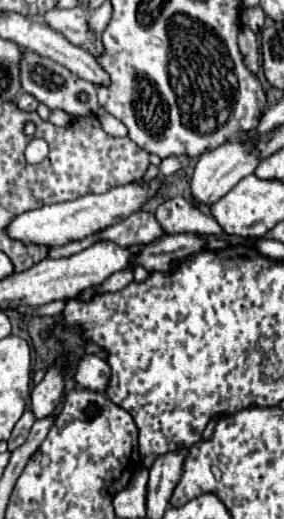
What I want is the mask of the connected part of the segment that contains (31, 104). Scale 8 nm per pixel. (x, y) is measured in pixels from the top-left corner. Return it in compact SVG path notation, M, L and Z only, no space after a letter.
M23 92L23 94L19 94L19 98L17 98L17 106L19 106L21 110L25 110L25 112L31 112L31 110L37 110L39 102L37 102L35 96L29 96L27 92Z

